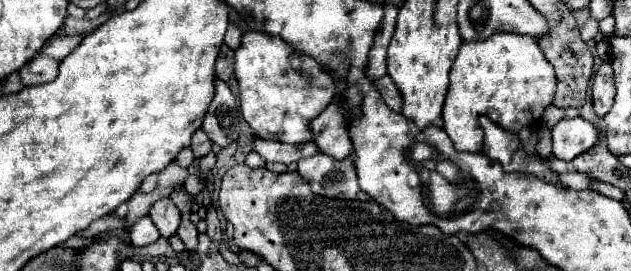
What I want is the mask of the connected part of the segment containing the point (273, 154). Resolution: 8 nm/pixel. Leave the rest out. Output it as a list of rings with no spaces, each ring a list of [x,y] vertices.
[[[264,139],[254,141],[254,151],[258,155],[262,155],[264,161],[276,161],[276,163],[284,163],[284,165],[290,165],[294,161],[300,161],[304,157],[312,157],[312,155],[320,153],[316,143],[312,143],[312,141],[302,143],[302,145],[288,145],[288,143],[264,141]]]

